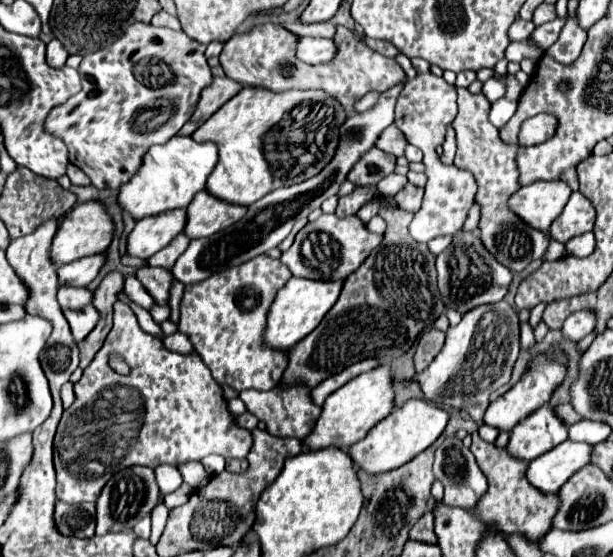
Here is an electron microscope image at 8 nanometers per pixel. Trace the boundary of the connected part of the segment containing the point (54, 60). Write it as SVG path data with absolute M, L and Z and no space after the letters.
M53 39L53 41L47 43L45 57L47 57L47 63L51 67L63 67L65 65L65 59L67 59L67 51L65 51L65 47L57 39Z

